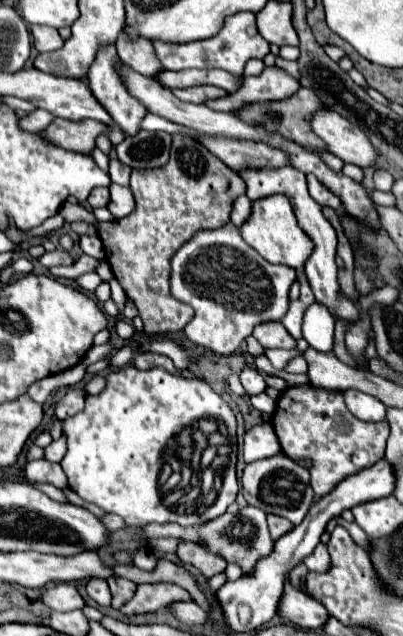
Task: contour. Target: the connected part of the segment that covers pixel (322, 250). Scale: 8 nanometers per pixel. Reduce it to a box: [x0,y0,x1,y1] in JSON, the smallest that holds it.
[240,166,359,321]

